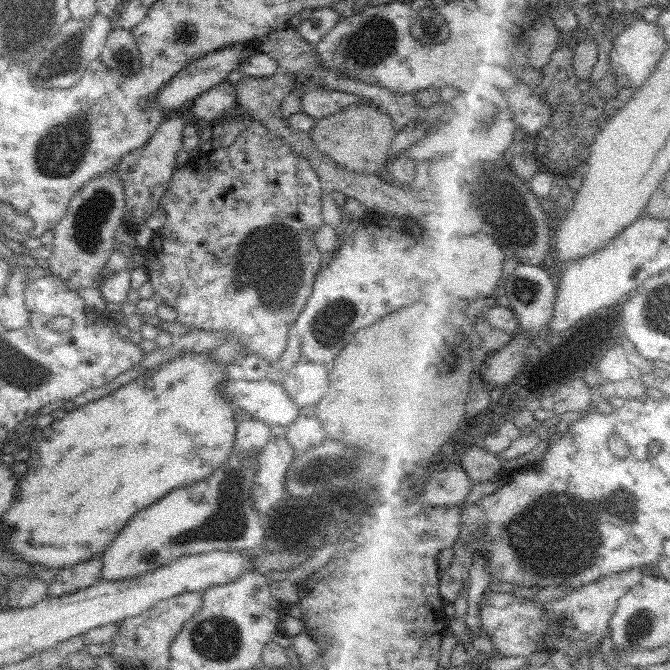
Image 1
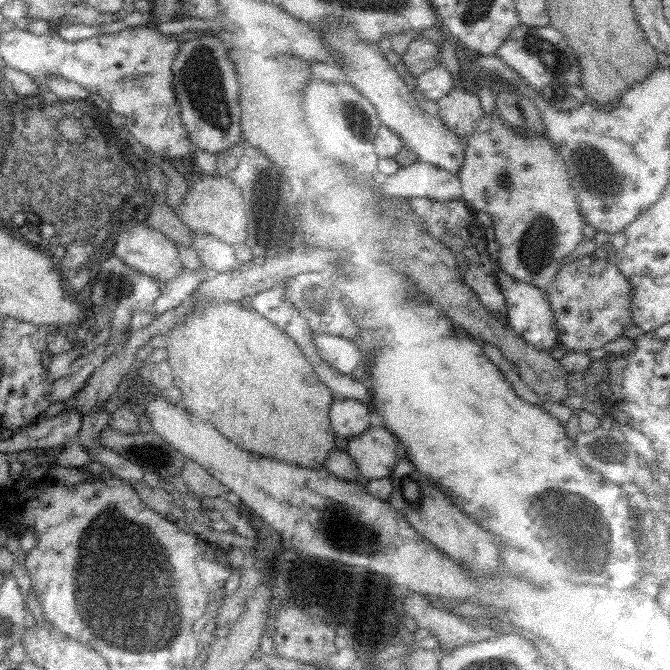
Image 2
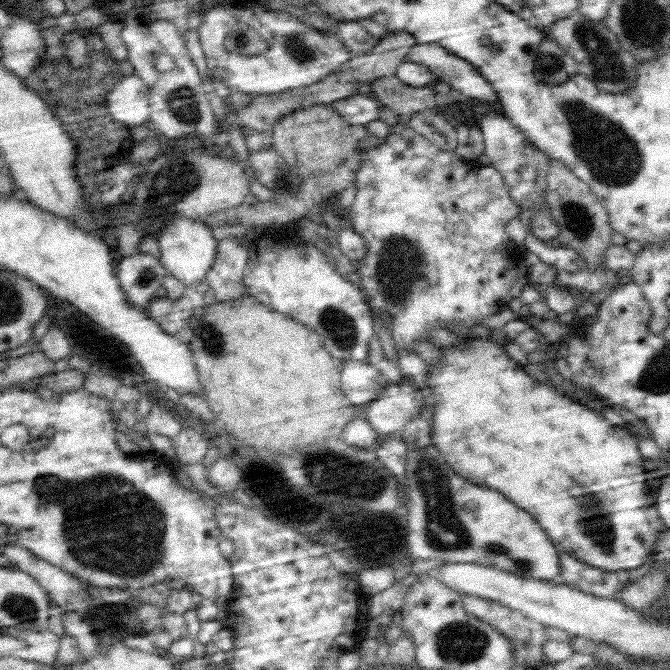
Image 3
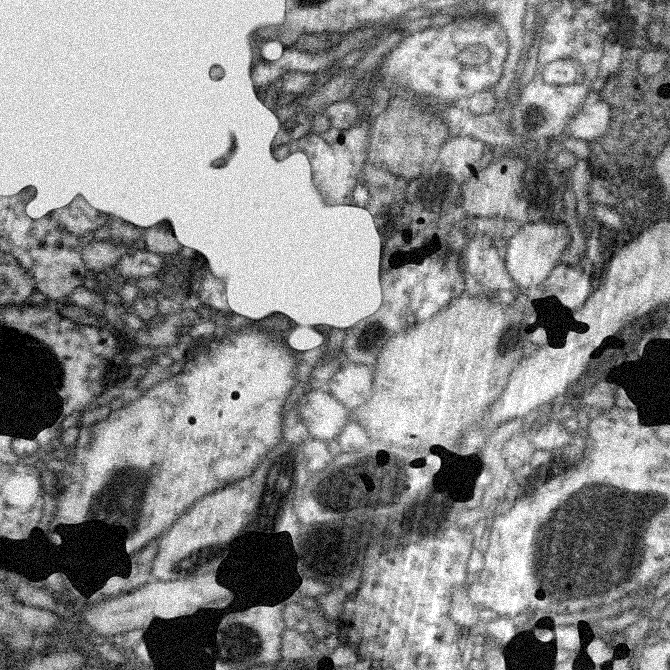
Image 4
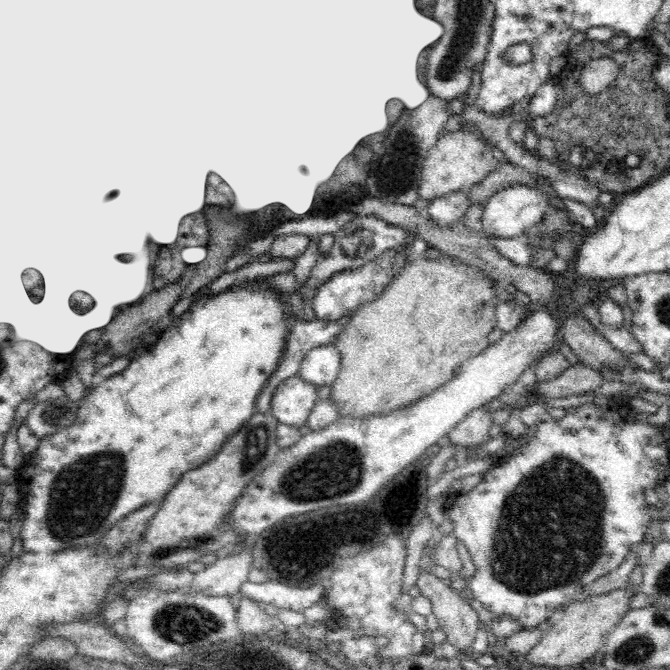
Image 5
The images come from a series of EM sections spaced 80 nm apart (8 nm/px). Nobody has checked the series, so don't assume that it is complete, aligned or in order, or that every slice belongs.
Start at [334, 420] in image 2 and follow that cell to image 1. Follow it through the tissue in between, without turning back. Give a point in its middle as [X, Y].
[305, 383]

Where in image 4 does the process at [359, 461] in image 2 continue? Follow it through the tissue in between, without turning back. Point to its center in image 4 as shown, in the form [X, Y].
[324, 419]

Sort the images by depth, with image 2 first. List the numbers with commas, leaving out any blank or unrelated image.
2, 5, 4, 3, 1

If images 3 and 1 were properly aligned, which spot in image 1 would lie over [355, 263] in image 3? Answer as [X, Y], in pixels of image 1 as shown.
[316, 254]

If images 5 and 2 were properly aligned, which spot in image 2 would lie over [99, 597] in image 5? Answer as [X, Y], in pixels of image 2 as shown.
[576, 653]

